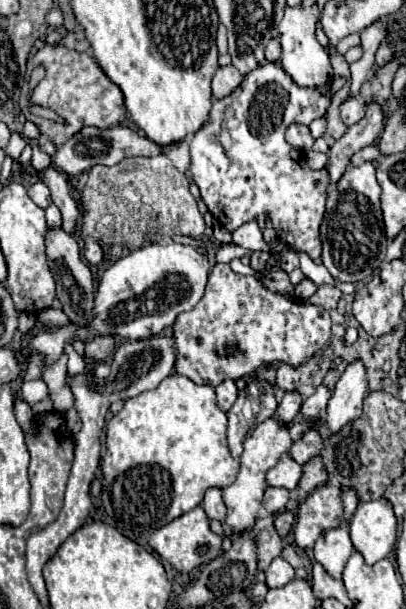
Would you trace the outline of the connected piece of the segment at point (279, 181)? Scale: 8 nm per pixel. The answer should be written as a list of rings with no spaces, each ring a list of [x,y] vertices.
[[[267,63],[247,73],[237,91],[227,99],[213,101],[211,123],[201,127],[191,137],[191,177],[201,191],[201,199],[209,207],[215,219],[223,223],[227,231],[235,231],[243,223],[255,219],[261,229],[269,219],[277,235],[297,251],[305,251],[311,259],[321,257],[319,225],[325,213],[325,191],[327,191],[327,169],[313,171],[309,165],[301,165],[301,153],[297,153],[287,141],[285,131],[289,125],[309,125],[313,119],[325,115],[331,105],[331,83],[317,89],[299,87],[279,63]]]

